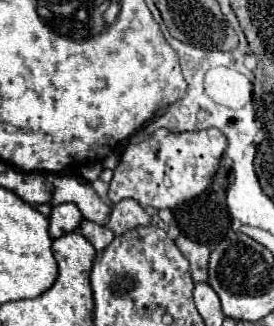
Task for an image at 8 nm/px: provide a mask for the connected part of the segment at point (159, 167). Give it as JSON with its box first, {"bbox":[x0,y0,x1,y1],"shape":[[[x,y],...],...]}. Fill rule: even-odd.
{"bbox":[110,129,226,209],"shape":[[[158,129],[150,139],[128,145],[122,153],[120,165],[114,169],[114,179],[110,181],[110,201],[120,203],[124,199],[136,199],[142,207],[154,209],[186,203],[210,185],[224,147],[226,139],[218,129],[198,133],[170,133]]]}

